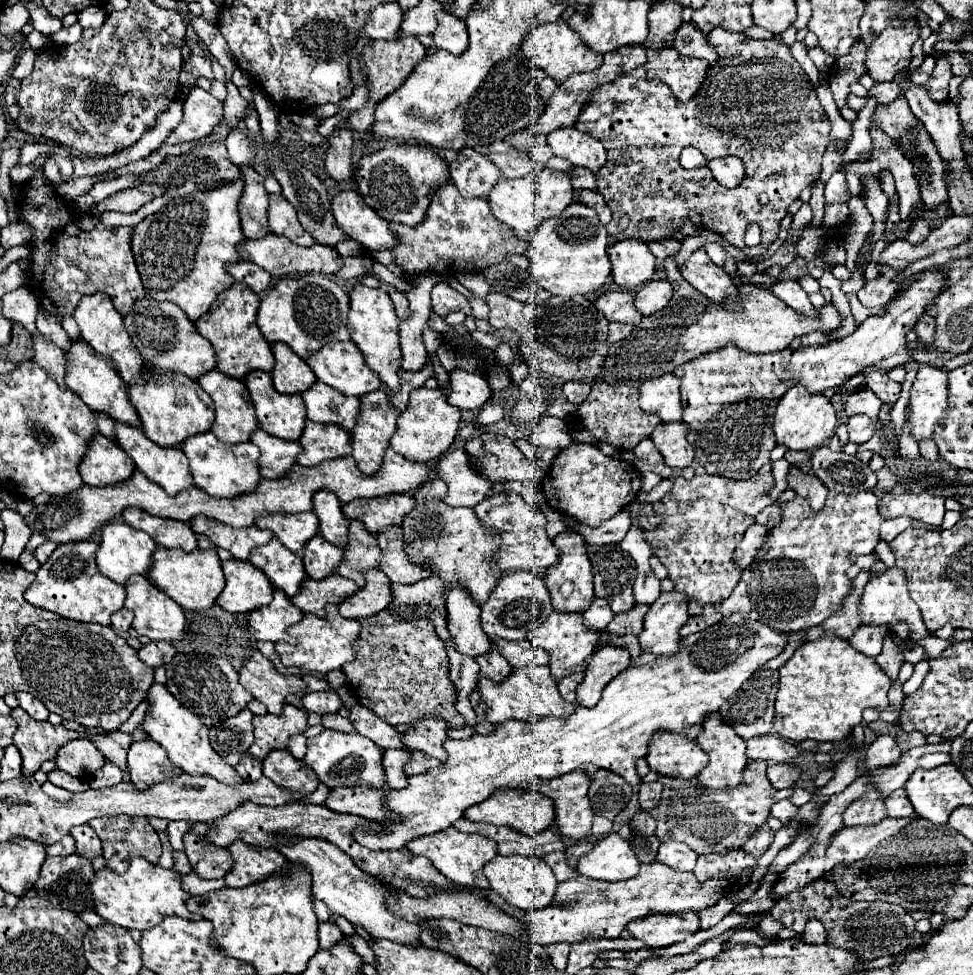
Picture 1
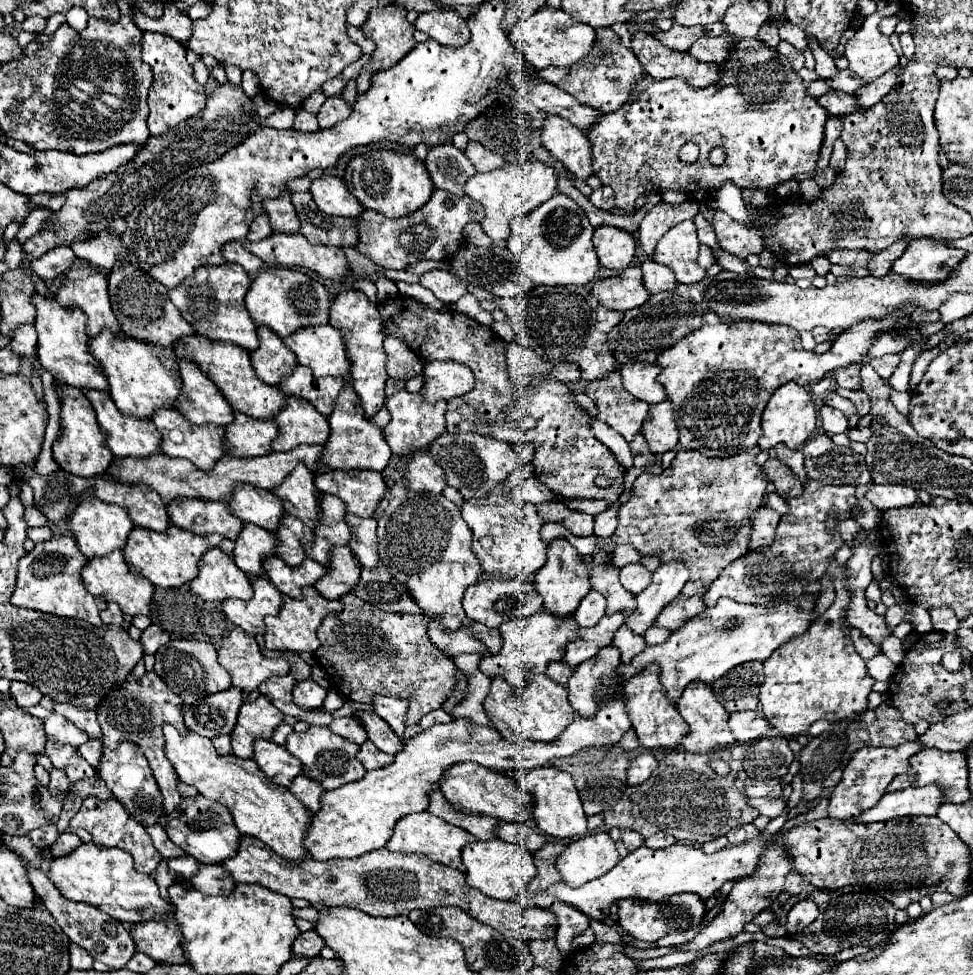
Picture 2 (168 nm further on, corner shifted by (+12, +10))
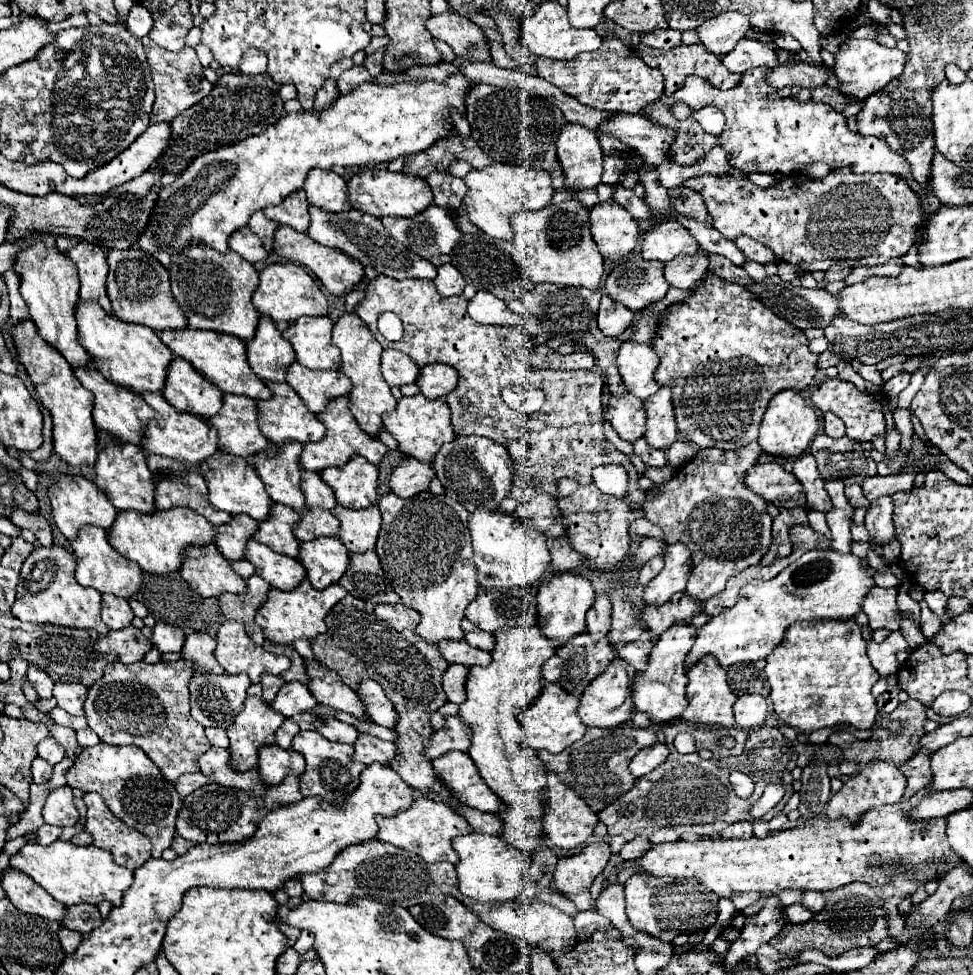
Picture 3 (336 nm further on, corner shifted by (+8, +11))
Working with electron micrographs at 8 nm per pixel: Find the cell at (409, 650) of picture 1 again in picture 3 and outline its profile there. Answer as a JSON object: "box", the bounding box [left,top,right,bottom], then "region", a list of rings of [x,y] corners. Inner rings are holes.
{"box":[310,594,452,804],"region":[[[346,594],[326,616],[326,634],[312,638],[310,644],[318,662],[330,670],[336,670],[342,682],[352,690],[356,690],[360,680],[366,678],[376,680],[384,688],[388,700],[398,710],[396,732],[400,738],[396,740],[398,750],[396,758],[392,760],[392,768],[396,768],[398,774],[404,776],[404,780],[426,798],[448,804],[452,794],[436,778],[432,760],[424,756],[424,750],[432,736],[428,720],[442,704],[446,704],[442,674],[450,664],[440,656],[436,644],[428,644],[416,636],[416,624],[420,624],[420,612],[406,608],[404,604],[374,606],[354,598],[352,594]]]}

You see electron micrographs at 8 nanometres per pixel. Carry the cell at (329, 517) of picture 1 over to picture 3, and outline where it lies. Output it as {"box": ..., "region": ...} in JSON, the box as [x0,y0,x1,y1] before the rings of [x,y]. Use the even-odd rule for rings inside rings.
{"box":[254,442,304,510],"region":[[[286,442],[282,448],[278,448],[274,458],[266,460],[256,456],[254,460],[254,468],[262,478],[272,502],[280,502],[294,510],[304,508],[304,494],[300,488],[300,454],[300,442]]]}

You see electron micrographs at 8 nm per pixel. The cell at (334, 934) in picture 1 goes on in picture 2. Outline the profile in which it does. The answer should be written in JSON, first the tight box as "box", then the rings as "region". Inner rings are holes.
{"box":[292,929,324,957],"region":[[[312,929],[296,937],[296,941],[292,943],[292,955],[294,957],[316,957],[322,947],[324,947],[322,937]]]}

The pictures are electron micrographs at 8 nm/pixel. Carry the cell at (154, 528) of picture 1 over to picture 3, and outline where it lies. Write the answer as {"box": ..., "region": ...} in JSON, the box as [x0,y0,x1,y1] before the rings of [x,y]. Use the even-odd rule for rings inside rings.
{"box":[92,432,156,514],"region":[[[98,432],[98,438],[100,438],[100,454],[94,466],[92,482],[110,498],[112,504],[116,504],[118,510],[136,510],[140,514],[152,514],[156,510],[154,478],[146,466],[142,448],[134,444],[118,444],[116,440],[112,440],[112,436],[104,432]]]}

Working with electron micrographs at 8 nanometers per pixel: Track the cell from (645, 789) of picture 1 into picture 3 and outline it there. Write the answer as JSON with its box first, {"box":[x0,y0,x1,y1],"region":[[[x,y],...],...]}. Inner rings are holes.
{"box":[630,742,670,778],"region":[[[656,742],[656,744],[650,746],[650,748],[640,750],[640,752],[632,758],[632,762],[630,762],[630,772],[632,772],[632,776],[634,776],[634,778],[640,778],[640,776],[648,774],[650,770],[654,770],[656,766],[660,766],[660,764],[666,760],[668,752],[670,752],[668,746],[666,746],[666,744],[660,744],[660,742]]]}

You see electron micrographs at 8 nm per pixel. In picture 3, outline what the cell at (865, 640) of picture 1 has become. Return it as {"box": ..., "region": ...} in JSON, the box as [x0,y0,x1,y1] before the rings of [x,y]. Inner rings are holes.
{"box":[868,632,910,676],"region":[[[892,632],[884,642],[868,640],[868,658],[880,676],[896,674],[900,664],[896,660],[898,652],[906,652],[910,646],[900,632]]]}

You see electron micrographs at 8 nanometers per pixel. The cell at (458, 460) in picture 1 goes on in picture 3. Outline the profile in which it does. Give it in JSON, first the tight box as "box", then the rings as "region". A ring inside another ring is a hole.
{"box":[390,458,436,498],"region":[[[404,458],[390,476],[390,488],[400,498],[412,498],[418,492],[426,492],[432,478],[436,478],[436,474],[430,462]]]}

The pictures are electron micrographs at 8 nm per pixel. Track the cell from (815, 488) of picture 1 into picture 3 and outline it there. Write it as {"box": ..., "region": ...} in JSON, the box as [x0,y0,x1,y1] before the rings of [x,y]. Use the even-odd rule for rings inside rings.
{"box":[746,464,806,508],"region":[[[756,464],[746,474],[746,484],[770,504],[778,508],[806,506],[806,492],[794,474],[786,472],[780,464]]]}

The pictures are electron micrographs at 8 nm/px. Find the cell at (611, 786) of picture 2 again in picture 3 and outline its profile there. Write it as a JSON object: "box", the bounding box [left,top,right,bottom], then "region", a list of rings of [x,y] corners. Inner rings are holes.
{"box":[536,722,658,812],"region":[[[628,722],[628,724],[620,724],[620,728],[608,728],[608,730],[588,728],[586,734],[576,744],[568,746],[564,752],[552,754],[540,750],[536,752],[536,756],[546,764],[546,770],[558,772],[558,776],[562,778],[564,784],[568,784],[568,788],[572,788],[578,796],[582,796],[594,812],[600,812],[632,788],[634,776],[628,772],[630,760],[636,756],[638,750],[652,746],[656,742],[658,740],[652,730],[640,730]]]}

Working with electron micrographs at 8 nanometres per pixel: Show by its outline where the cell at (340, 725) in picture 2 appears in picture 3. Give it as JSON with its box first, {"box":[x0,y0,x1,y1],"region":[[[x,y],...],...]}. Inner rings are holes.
{"box":[314,716,358,744],"region":[[[322,716],[314,722],[316,730],[326,736],[328,740],[334,740],[334,742],[346,742],[346,744],[354,744],[356,738],[358,738],[358,730],[352,726],[352,724],[344,724],[332,716]]]}

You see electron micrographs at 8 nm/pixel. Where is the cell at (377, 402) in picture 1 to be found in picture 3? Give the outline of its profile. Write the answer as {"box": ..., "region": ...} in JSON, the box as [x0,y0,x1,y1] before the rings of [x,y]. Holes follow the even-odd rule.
{"box":[300,398,388,472],"region":[[[334,398],[322,414],[318,414],[318,420],[324,422],[326,426],[326,436],[316,442],[316,444],[304,444],[304,452],[300,456],[300,464],[304,470],[310,472],[322,472],[324,468],[330,466],[344,466],[352,456],[362,456],[372,464],[378,464],[384,454],[388,452],[388,446],[382,444],[378,438],[366,436],[366,432],[356,424],[350,408],[348,408],[348,398]]]}

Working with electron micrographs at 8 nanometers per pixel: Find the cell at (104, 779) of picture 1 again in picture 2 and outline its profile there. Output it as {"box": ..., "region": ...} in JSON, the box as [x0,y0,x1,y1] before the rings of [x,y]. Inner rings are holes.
{"box":[78,739,102,767],"region":[[[90,739],[88,743],[84,743],[84,745],[78,747],[78,753],[80,753],[88,763],[92,763],[92,767],[94,767],[96,761],[100,759],[100,753],[102,753],[102,741]]]}

